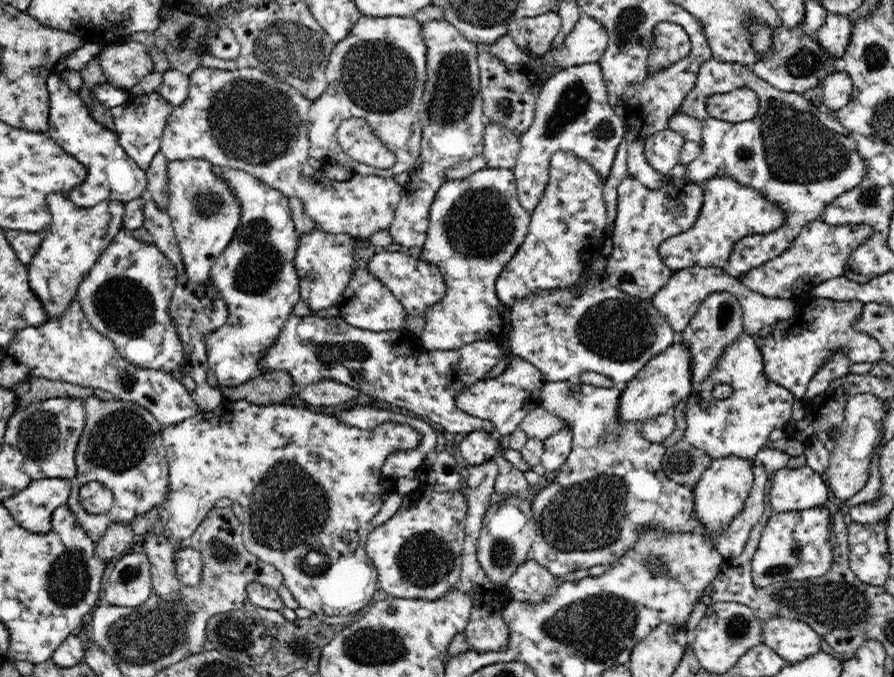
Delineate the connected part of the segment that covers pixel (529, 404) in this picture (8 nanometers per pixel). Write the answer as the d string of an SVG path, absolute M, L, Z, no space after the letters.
M510 355L508 366L496 378L484 378L456 393L456 406L480 420L489 420L495 426L495 435L512 435L520 429L526 414L541 406L541 394L547 381L540 369L522 357Z

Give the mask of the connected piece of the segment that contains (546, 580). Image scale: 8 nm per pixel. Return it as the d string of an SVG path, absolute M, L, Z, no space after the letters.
M526 560L509 578L507 589L514 601L530 604L546 601L556 588L556 577L535 560Z

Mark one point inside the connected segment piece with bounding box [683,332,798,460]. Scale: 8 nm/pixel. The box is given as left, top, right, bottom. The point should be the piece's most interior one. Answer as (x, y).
(740, 425)

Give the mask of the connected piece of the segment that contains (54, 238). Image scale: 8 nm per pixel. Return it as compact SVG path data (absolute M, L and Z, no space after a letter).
M54 194L47 198L47 207L50 211L52 222L45 232L45 238L27 264L29 285L36 297L42 300L42 307L47 311L47 320L54 320L66 312L70 302L60 302L64 298L52 300L46 290L46 278L58 276L76 297L76 286L82 282L98 257L114 238L124 229L123 214L126 204L116 201L103 201L92 207L75 206L66 194Z

